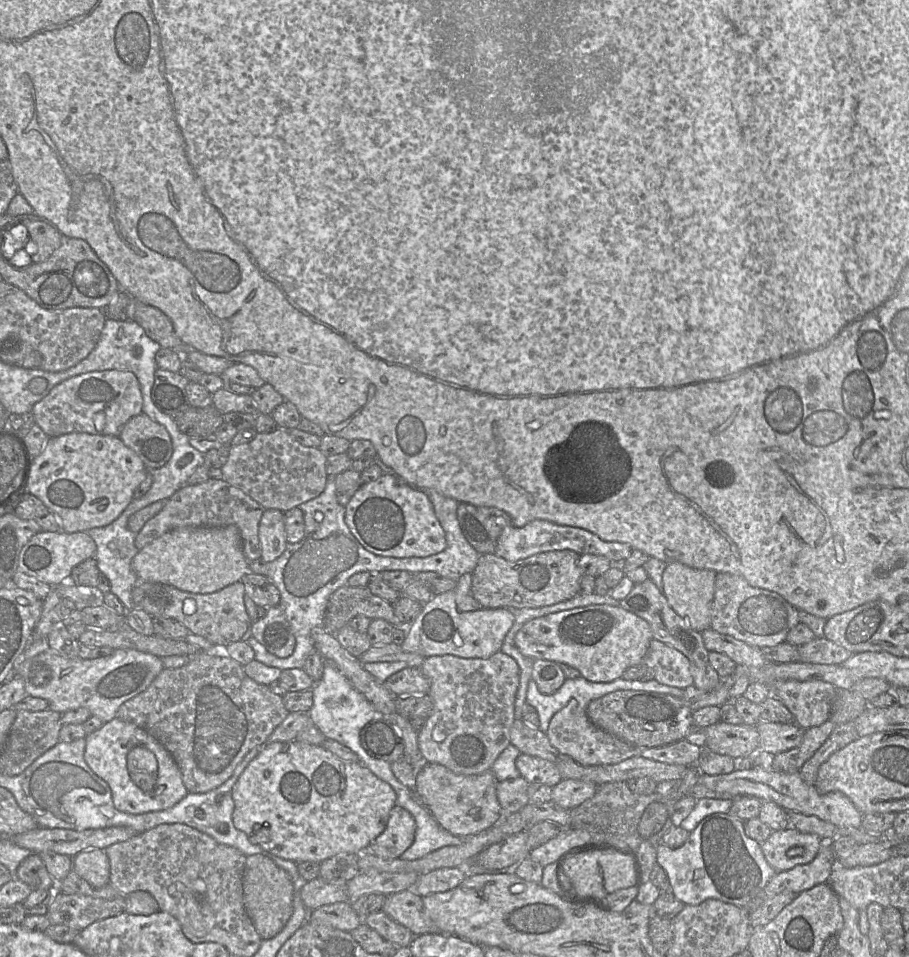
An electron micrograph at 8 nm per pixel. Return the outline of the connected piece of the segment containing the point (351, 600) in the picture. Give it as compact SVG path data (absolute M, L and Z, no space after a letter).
M347 584L330 596L322 628L336 635L357 615L364 615L371 620L384 619L392 625L401 625L395 615L393 603L373 594L368 586L352 587Z

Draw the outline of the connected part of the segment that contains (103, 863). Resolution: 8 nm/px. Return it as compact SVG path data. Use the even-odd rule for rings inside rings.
M87 849L72 857L72 870L94 888L110 883L110 862L104 849Z

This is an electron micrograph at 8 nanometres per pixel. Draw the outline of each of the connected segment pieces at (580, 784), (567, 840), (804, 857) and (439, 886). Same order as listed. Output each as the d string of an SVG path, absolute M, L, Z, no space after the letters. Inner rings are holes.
M562 779L552 789L551 801L558 806L572 810L592 797L598 785L576 779Z
M568 827L557 837L531 850L529 856L542 867L554 862L556 865L568 852L590 840L588 832Z
M789 826L783 830L772 831L761 843L761 849L769 865L776 872L782 872L810 863L823 843L818 835L803 833Z
M458 867L440 868L421 875L412 890L420 897L442 893L457 887L466 877Z

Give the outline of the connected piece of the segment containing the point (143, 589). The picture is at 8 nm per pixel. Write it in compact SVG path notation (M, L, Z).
M137 581L132 590L134 607L144 610L150 616L162 616L181 622L188 630L202 636L213 645L227 647L240 641L250 626L250 618L244 603L245 584L235 582L216 592L199 594L182 591L172 585Z

